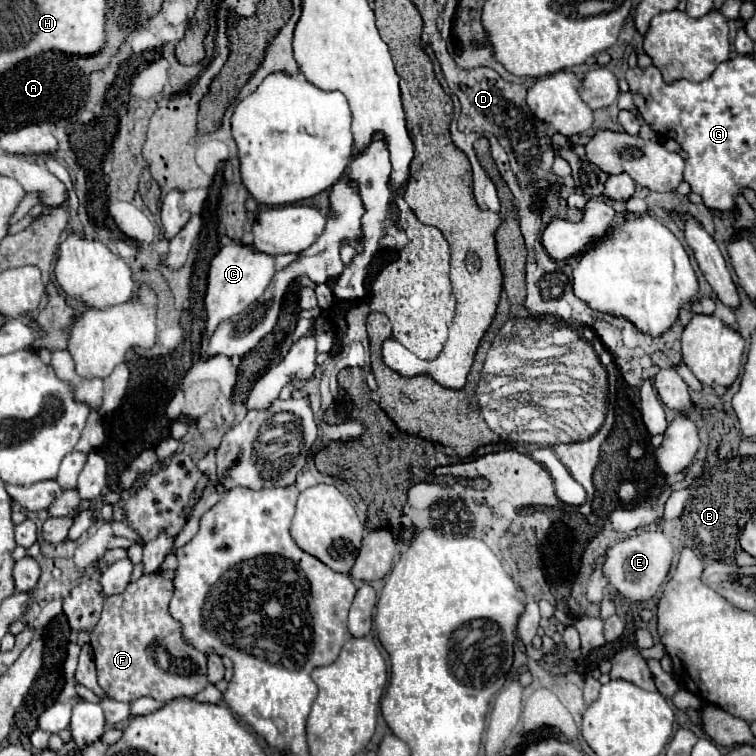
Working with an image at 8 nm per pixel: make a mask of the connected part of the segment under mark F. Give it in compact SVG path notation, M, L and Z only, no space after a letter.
M156 572L144 574L140 580L128 584L122 594L106 598L100 622L90 632L90 646L94 650L98 684L110 698L120 702L132 702L142 696L150 696L158 702L168 702L180 696L196 696L202 688L206 688L206 654L198 652L190 642L184 640L182 626L170 616L168 604L172 594L174 582L166 580L162 572Z

